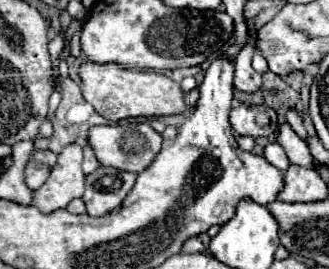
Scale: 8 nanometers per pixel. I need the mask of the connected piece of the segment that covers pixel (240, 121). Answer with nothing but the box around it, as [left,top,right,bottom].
[230,103,274,137]

